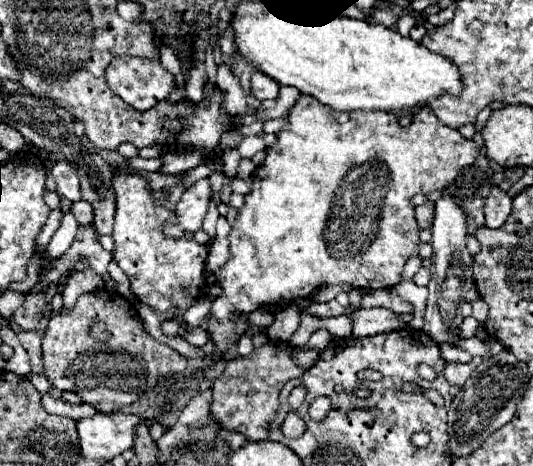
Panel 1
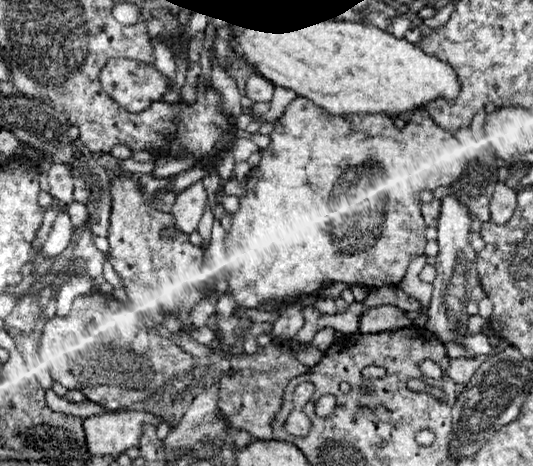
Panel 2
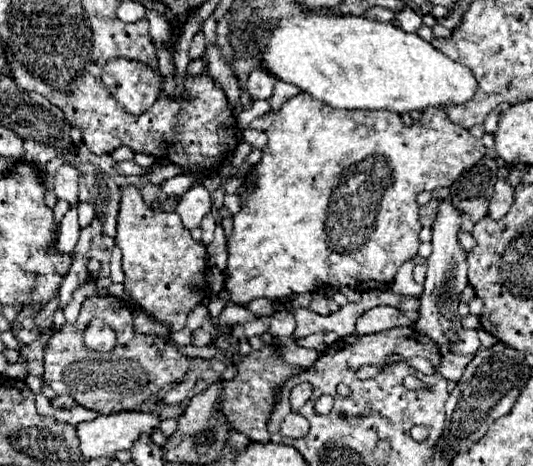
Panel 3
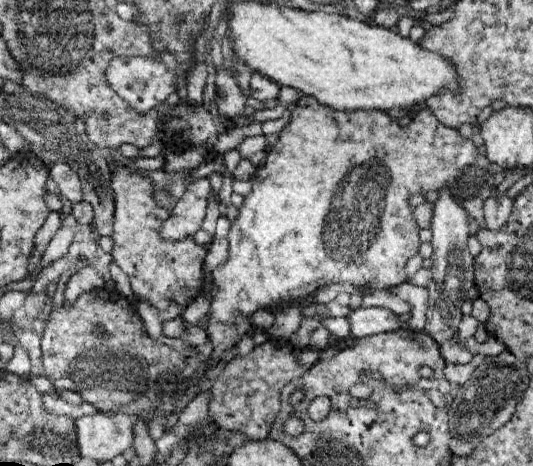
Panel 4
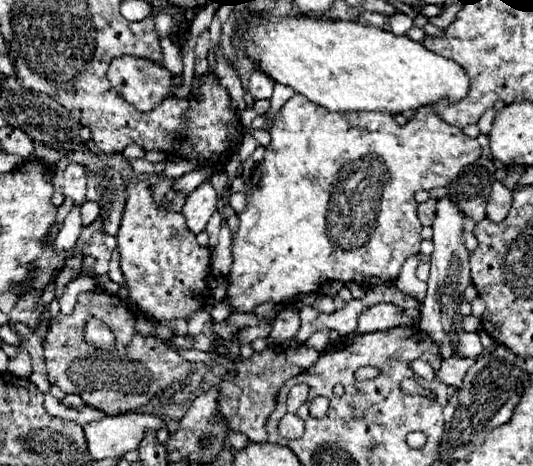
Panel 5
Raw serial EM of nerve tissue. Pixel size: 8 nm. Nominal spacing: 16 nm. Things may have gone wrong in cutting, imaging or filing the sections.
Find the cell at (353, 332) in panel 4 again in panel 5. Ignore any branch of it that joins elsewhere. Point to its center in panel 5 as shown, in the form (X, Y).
(381, 317)

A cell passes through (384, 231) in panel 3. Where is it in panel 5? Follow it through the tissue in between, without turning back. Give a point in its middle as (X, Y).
(331, 200)

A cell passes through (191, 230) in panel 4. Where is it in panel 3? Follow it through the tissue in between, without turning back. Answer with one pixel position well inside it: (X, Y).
(195, 205)

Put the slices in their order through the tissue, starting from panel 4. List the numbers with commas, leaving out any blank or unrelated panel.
4, 1, 2, 5, 3

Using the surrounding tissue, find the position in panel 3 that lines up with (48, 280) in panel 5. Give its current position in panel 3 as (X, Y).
(53, 287)

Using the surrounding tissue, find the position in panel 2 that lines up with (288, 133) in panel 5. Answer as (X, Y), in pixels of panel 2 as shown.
(289, 137)

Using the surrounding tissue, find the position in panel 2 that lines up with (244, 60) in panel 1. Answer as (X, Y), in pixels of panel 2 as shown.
(239, 62)

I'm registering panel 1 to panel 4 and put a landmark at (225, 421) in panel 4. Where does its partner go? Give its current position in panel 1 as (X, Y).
(225, 421)

